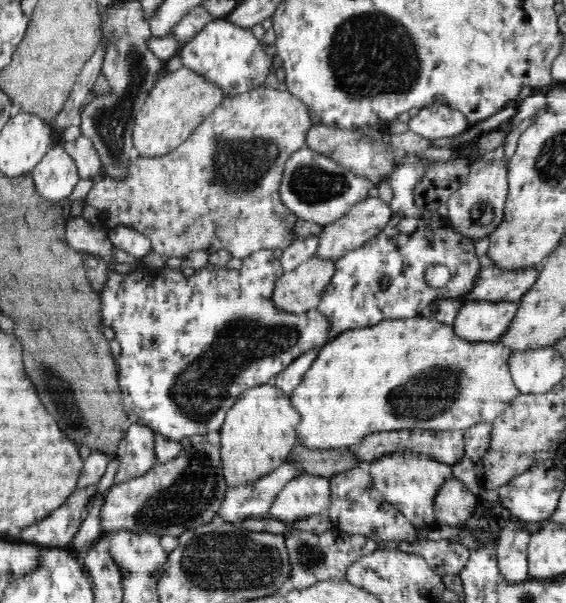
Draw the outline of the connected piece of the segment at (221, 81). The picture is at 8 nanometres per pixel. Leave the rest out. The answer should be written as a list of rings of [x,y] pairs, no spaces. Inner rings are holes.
[[[224,16],[207,22],[194,38],[180,48],[178,54],[183,66],[217,84],[225,92],[224,98],[232,98],[263,86],[272,66],[272,57],[264,50],[263,42],[254,37],[250,28],[242,28]]]

